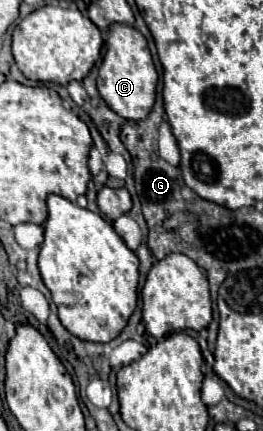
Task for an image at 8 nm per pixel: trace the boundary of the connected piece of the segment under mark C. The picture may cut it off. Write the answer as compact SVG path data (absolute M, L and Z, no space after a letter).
M115 23L107 31L105 41L105 57L97 75L97 89L103 101L125 119L145 119L155 103L155 87L157 87L157 71L147 47L145 37L131 25Z

